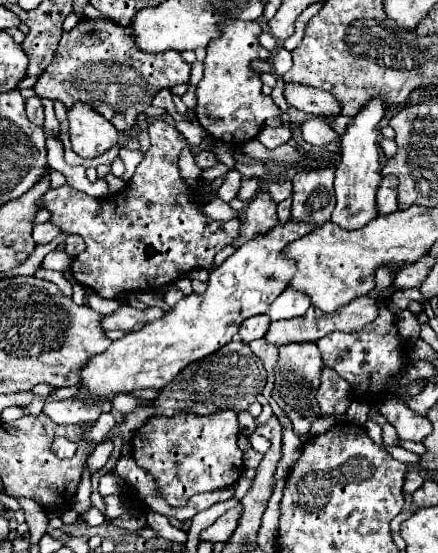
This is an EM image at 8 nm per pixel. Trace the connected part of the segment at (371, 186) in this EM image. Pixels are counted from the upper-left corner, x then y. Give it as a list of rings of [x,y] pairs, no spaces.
[[[377,96],[369,100],[369,104],[353,118],[349,124],[343,140],[341,140],[341,164],[335,170],[335,196],[337,196],[337,206],[333,210],[331,222],[341,226],[343,230],[357,230],[369,224],[369,220],[377,218],[377,204],[375,196],[381,184],[381,174],[379,174],[379,122],[385,118],[387,110],[381,104]]]

